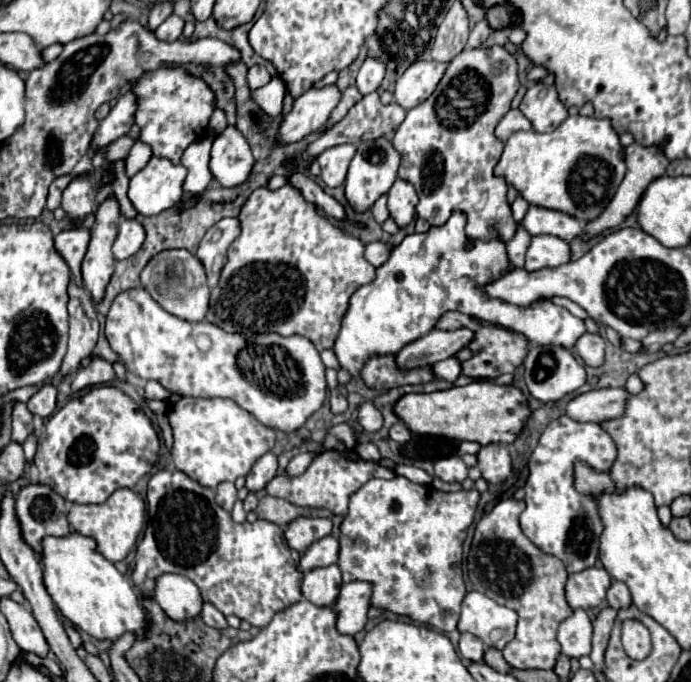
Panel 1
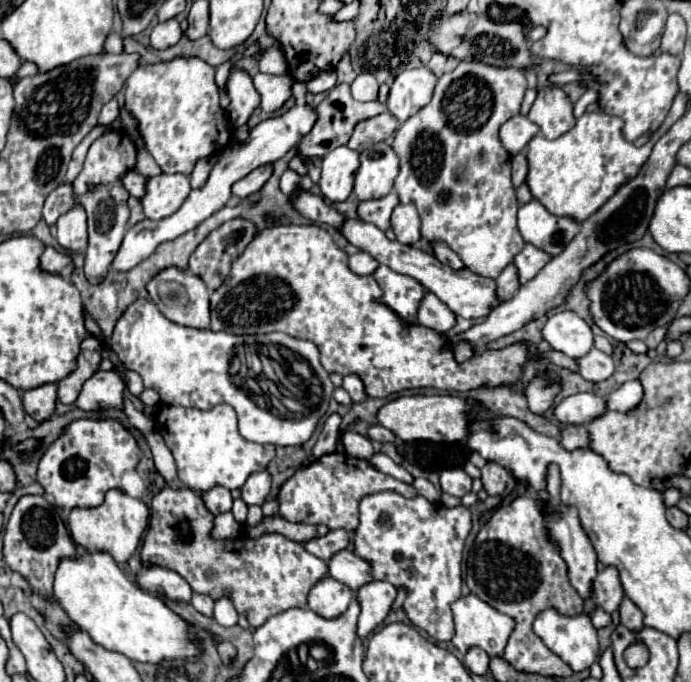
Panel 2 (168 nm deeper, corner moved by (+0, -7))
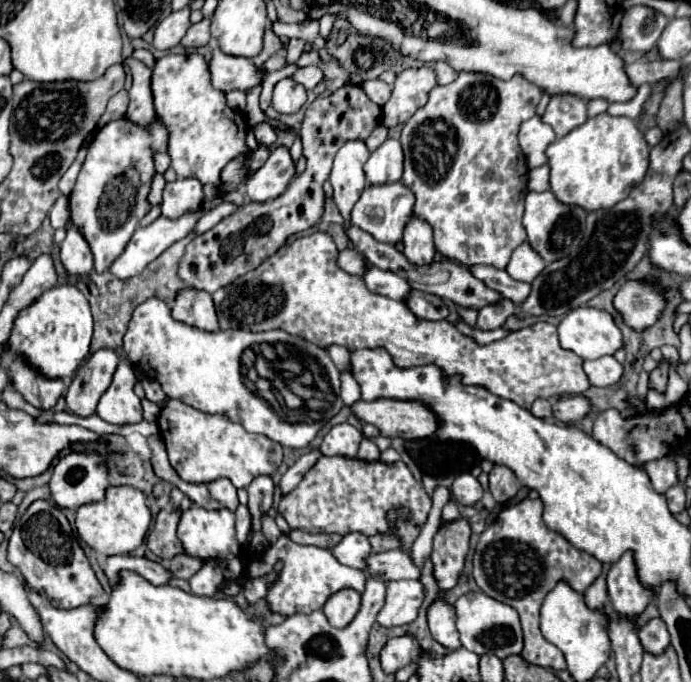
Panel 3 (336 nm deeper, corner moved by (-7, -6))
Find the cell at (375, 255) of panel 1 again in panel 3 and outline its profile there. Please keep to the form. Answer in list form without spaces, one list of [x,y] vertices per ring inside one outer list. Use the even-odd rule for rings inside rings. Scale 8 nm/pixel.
[[[343,249],[339,251],[339,257],[337,257],[337,265],[351,273],[351,275],[363,275],[365,273],[365,257],[355,251],[355,249]]]

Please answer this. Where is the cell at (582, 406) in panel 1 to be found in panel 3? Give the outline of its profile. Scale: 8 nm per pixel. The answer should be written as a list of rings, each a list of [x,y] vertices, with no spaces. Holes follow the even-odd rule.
[[[571,395],[571,397],[559,397],[553,401],[553,415],[557,421],[563,423],[575,423],[583,419],[591,411],[591,403],[583,395]]]

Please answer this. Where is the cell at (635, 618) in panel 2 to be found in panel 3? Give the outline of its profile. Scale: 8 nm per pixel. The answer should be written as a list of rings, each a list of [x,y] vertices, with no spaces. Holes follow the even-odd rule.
[[[653,619],[647,625],[643,625],[639,631],[639,639],[643,649],[651,655],[661,655],[661,651],[665,651],[665,647],[669,647],[671,643],[669,631],[661,619]]]

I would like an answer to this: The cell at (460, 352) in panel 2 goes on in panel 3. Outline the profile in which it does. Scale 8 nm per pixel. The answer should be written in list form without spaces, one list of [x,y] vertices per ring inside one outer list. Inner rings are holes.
[[[457,321],[455,323],[455,327],[461,331],[461,333],[465,333],[465,335],[469,335],[469,337],[473,337],[477,343],[481,343],[481,345],[485,345],[485,343],[491,343],[491,341],[497,341],[497,339],[503,339],[505,335],[509,335],[511,331],[509,329],[495,329],[495,331],[479,331],[479,329],[473,329],[473,327],[469,327],[467,323],[463,323],[463,321]]]

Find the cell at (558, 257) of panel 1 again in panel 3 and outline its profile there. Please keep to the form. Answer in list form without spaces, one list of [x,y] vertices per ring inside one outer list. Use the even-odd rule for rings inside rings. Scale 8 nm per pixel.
[[[527,241],[521,243],[513,251],[513,255],[511,255],[511,259],[509,259],[507,267],[505,267],[505,271],[515,281],[525,281],[525,283],[531,283],[543,269],[545,269],[545,261],[529,247]]]

